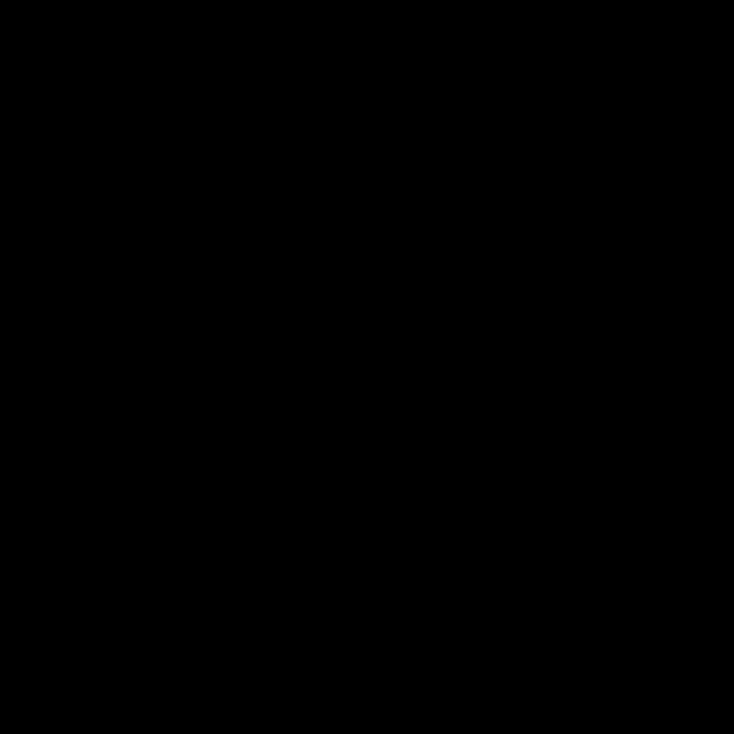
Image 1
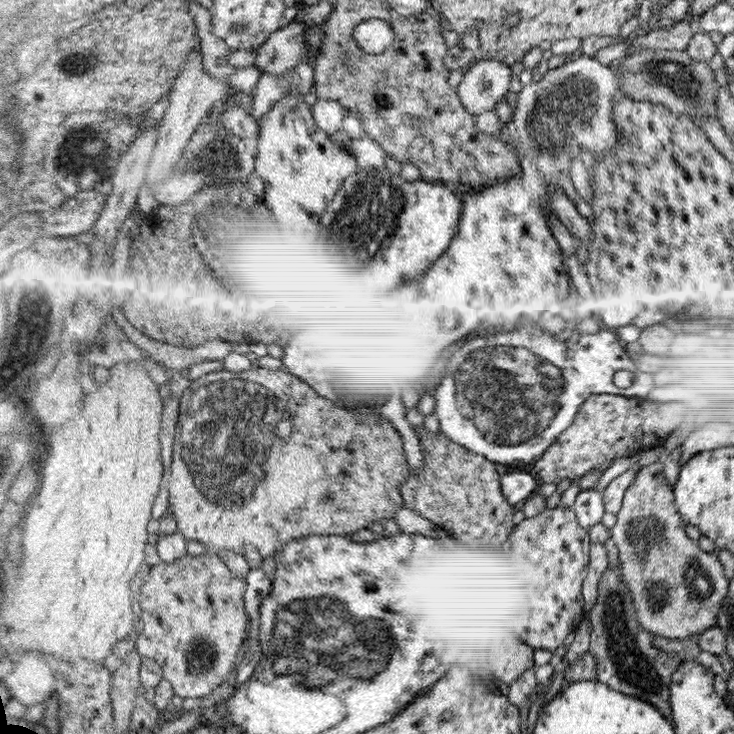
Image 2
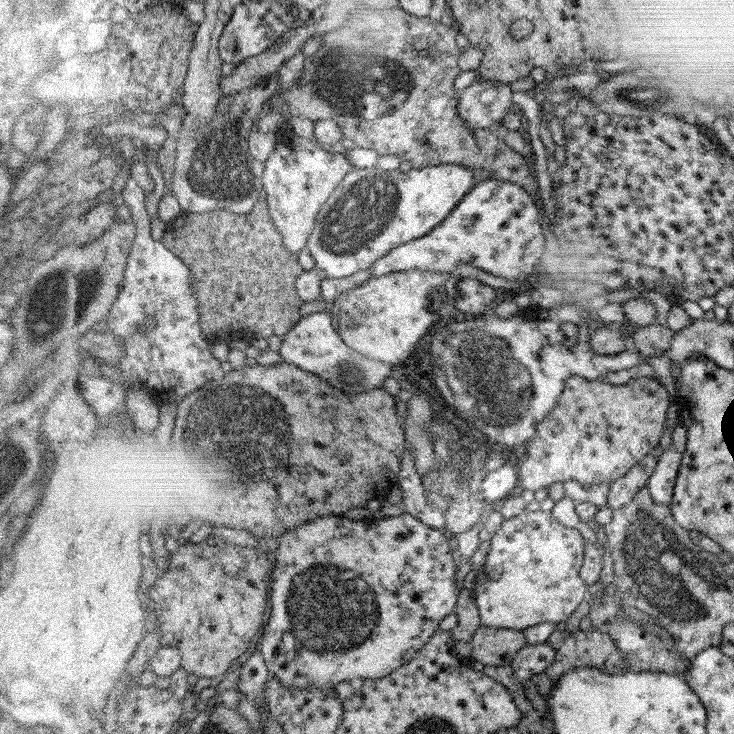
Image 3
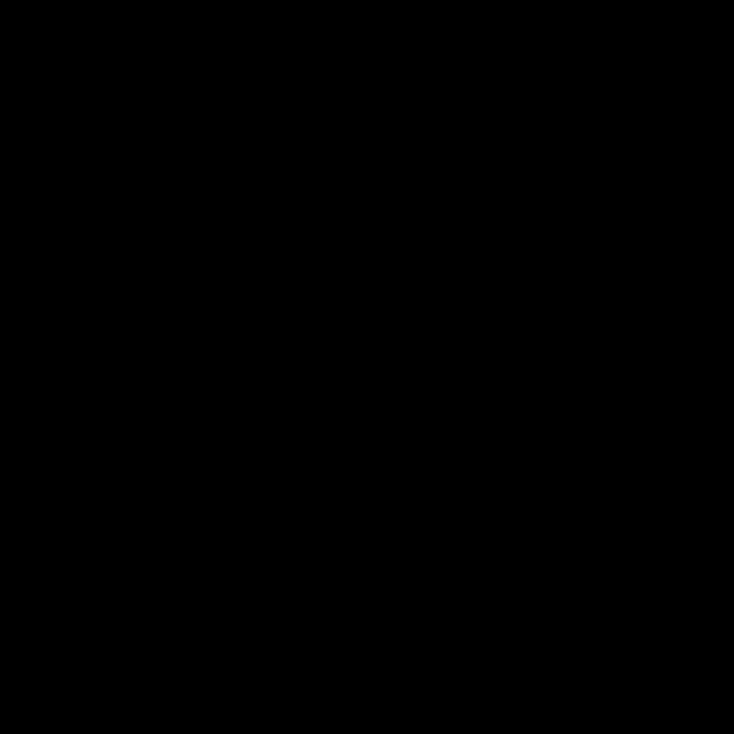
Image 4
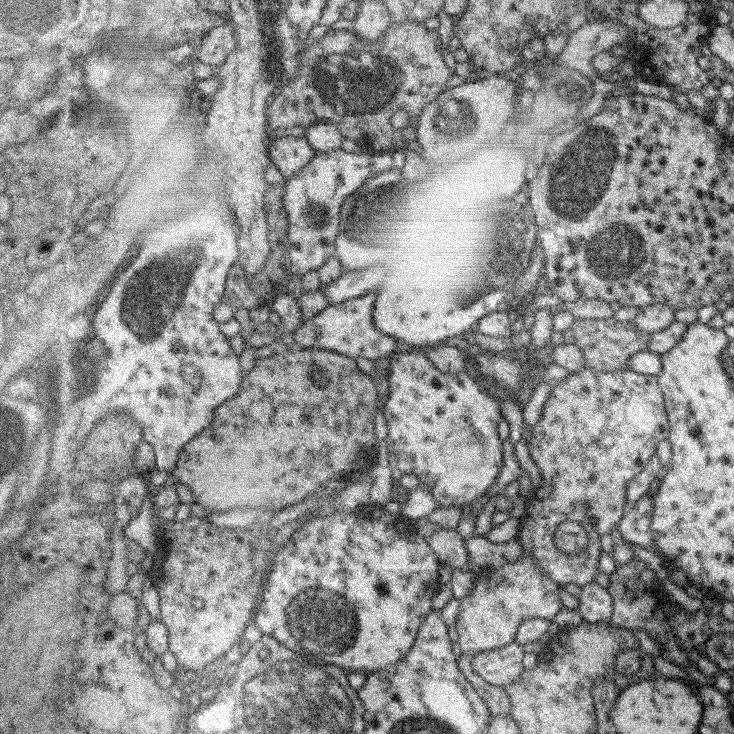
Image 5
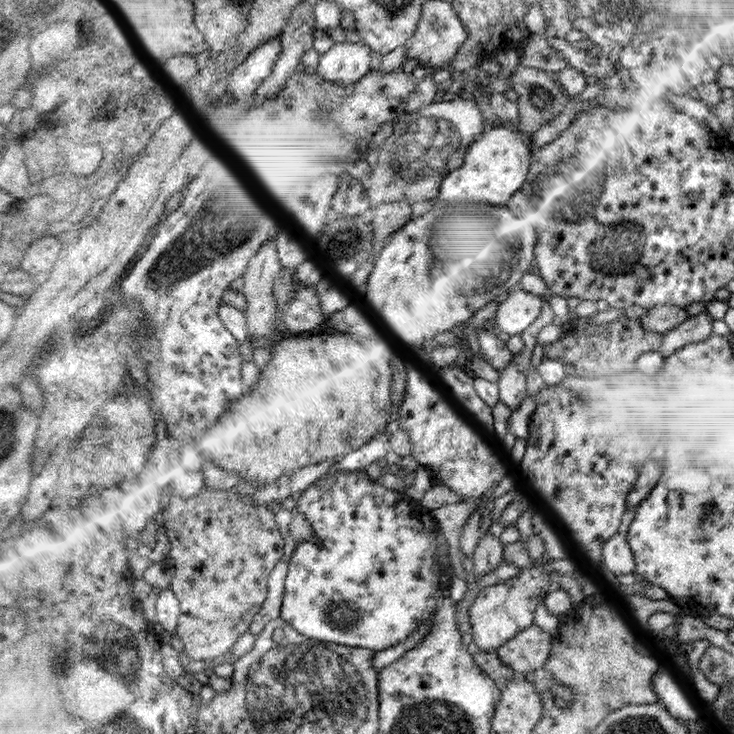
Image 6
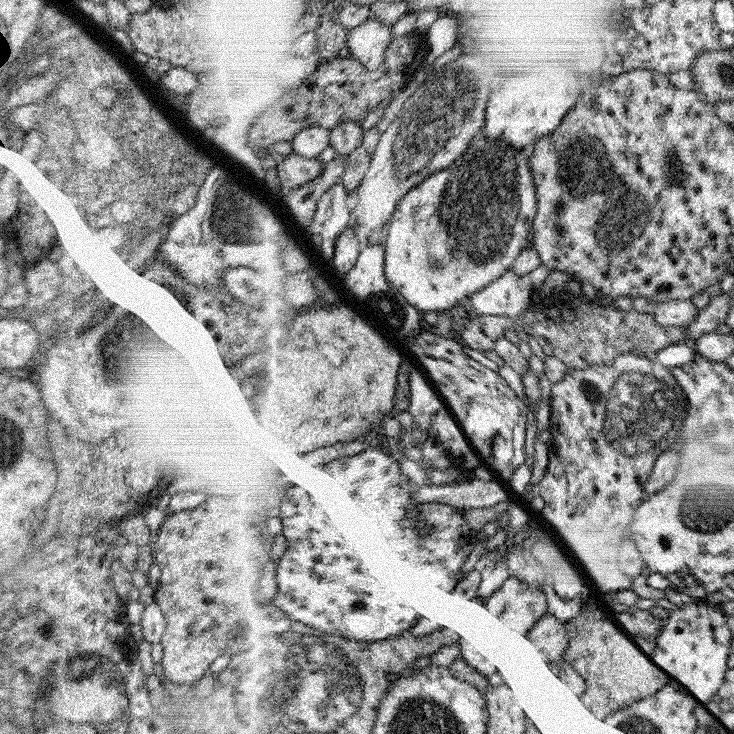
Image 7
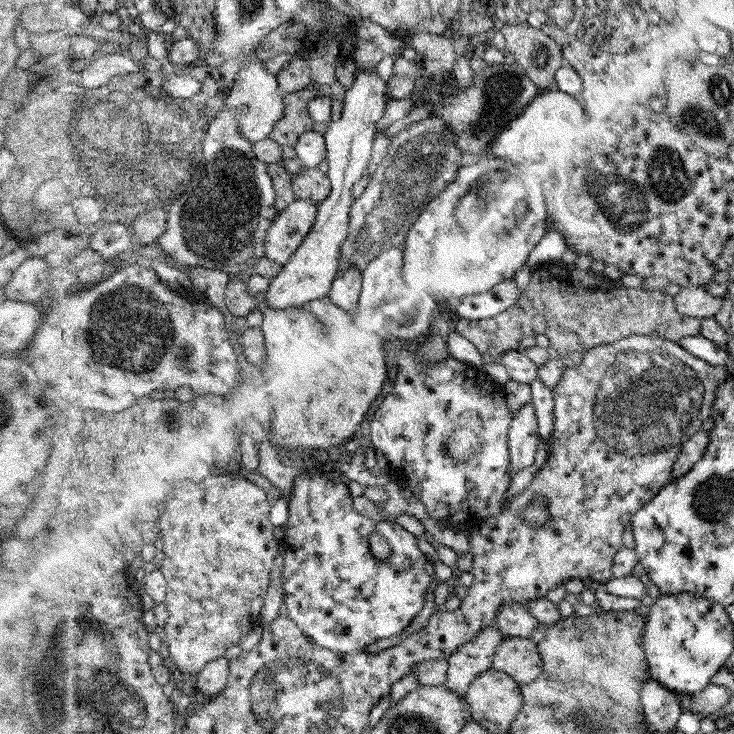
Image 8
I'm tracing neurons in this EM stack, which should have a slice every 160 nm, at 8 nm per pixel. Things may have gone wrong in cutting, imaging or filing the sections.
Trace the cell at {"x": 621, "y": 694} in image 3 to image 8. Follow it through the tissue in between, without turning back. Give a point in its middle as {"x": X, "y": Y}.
{"x": 689, "y": 639}

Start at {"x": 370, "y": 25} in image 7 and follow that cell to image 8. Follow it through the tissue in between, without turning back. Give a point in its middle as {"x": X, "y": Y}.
{"x": 308, "y": 277}

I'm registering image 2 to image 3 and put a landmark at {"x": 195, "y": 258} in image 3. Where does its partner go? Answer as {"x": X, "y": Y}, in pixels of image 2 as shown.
{"x": 183, "y": 249}

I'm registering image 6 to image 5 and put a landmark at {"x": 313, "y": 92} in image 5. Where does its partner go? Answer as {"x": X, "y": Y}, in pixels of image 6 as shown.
{"x": 284, "y": 116}

